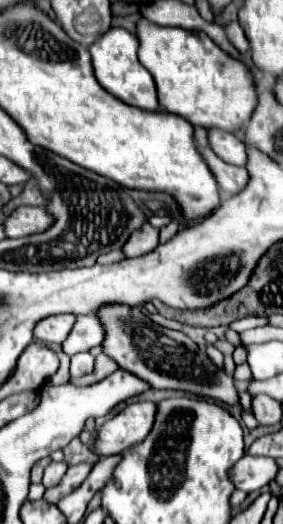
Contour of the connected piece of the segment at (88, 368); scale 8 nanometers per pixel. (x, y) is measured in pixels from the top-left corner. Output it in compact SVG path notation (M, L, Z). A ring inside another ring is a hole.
M77 353L71 359L71 377L83 377L93 373L95 369L95 357L91 353Z

